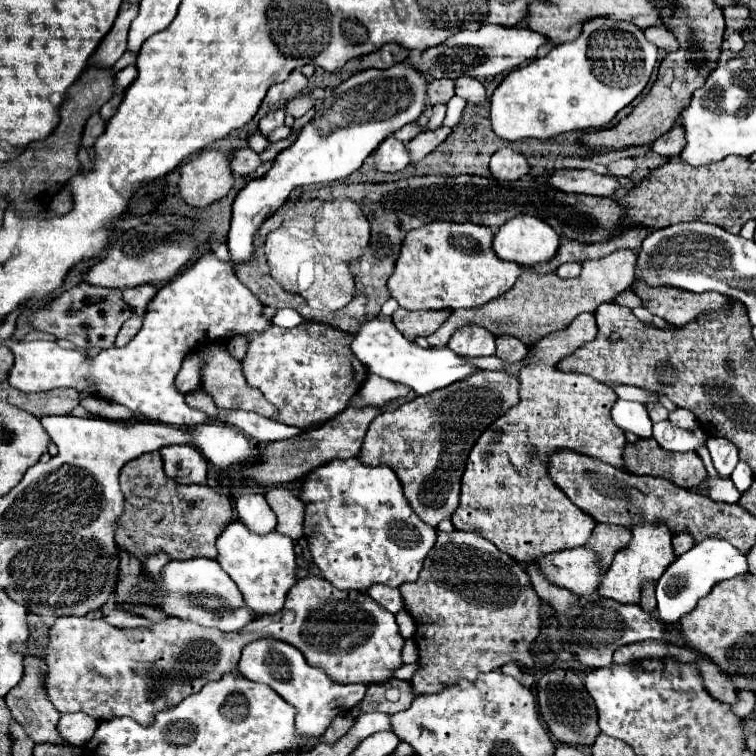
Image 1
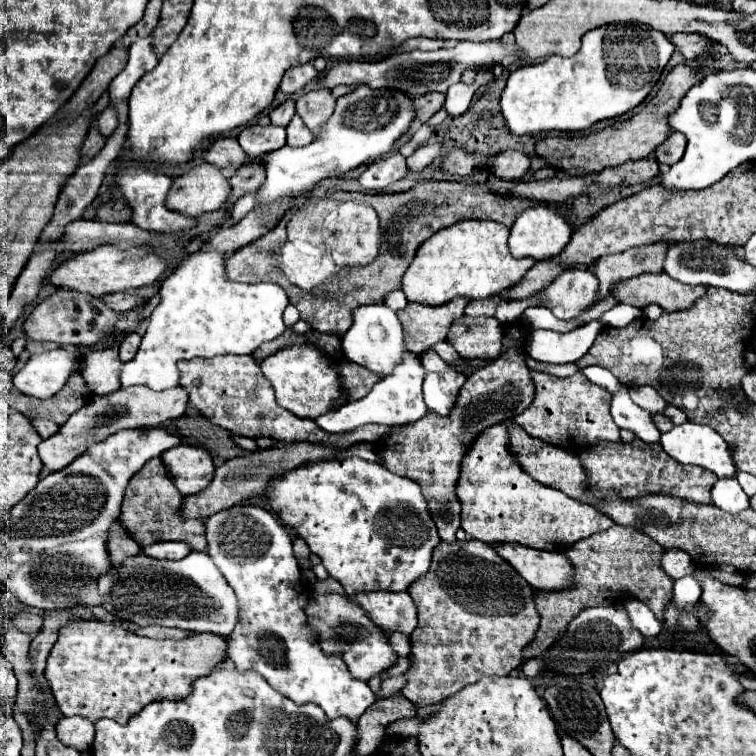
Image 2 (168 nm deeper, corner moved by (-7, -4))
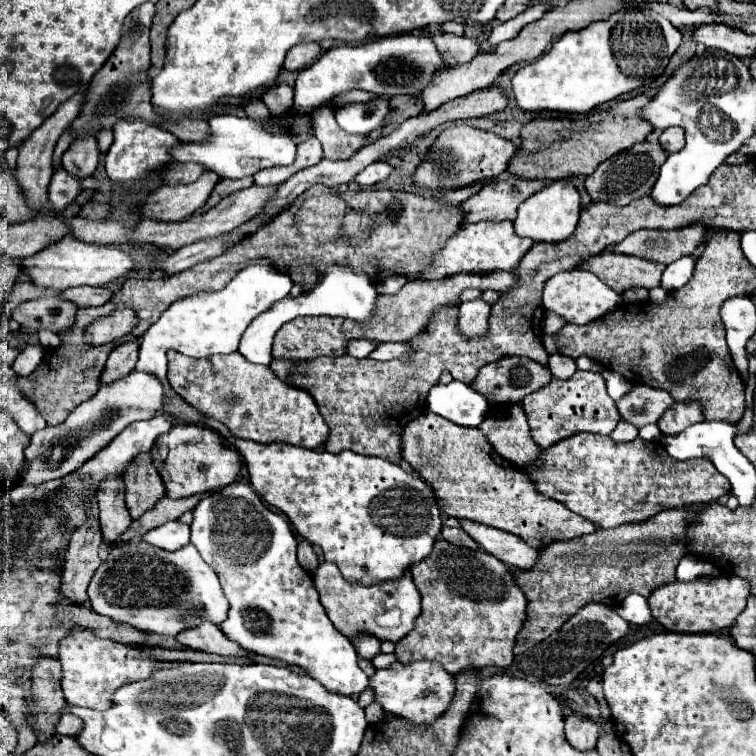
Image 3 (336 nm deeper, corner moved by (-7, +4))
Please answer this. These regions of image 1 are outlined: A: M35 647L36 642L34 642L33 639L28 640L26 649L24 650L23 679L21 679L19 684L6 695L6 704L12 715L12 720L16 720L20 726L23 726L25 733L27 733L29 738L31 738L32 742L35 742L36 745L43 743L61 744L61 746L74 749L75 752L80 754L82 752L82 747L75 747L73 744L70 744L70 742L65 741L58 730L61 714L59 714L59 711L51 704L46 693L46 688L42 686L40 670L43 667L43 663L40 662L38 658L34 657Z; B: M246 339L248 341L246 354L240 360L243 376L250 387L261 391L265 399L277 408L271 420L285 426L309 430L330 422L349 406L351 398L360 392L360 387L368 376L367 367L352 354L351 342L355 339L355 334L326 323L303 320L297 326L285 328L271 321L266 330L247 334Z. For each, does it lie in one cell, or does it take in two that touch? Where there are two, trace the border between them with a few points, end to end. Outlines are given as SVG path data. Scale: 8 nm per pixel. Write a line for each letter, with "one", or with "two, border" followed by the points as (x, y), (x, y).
A: one
B: one

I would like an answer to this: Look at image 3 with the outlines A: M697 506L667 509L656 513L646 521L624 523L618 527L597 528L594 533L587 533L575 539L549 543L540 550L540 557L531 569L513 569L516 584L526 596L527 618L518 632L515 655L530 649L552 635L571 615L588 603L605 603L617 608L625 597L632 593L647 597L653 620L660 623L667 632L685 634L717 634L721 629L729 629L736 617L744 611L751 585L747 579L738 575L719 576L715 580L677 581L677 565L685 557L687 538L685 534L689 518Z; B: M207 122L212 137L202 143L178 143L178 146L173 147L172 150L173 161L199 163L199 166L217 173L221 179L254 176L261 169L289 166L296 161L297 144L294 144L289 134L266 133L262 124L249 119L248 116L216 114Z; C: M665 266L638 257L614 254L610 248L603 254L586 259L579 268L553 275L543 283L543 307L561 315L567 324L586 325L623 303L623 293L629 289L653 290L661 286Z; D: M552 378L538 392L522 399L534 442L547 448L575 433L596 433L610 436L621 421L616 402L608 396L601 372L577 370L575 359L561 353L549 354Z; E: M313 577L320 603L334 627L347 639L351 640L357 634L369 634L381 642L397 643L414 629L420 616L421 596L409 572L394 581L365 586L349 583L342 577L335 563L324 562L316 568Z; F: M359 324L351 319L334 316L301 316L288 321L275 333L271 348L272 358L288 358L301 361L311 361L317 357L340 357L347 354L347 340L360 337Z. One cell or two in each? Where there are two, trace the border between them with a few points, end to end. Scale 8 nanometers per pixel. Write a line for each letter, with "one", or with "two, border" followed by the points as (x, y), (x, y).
A: two, border (676, 581), (673, 580), (660, 585), (648, 597)
B: one
C: two, border (579, 268), (589, 270), (622, 296)
D: two, border (577, 370), (568, 378), (552, 376)
E: one
F: one

